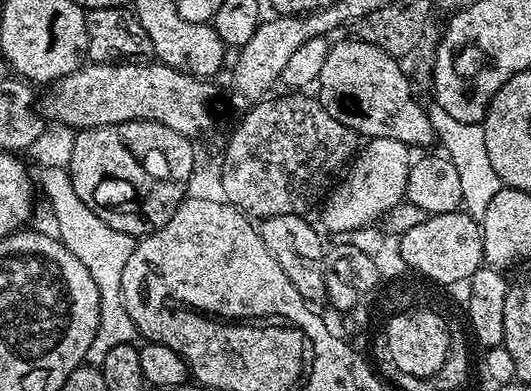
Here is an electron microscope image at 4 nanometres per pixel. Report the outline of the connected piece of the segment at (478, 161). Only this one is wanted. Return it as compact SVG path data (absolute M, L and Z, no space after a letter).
M432 105L427 108L428 116L432 122L432 130L438 143L441 143L443 154L458 169L458 177L462 184L462 207L473 219L479 221L490 206L494 193L503 187L498 173L494 173L494 165L490 165L490 156L486 149L486 137L483 126L479 123L457 121L450 117L446 109Z

